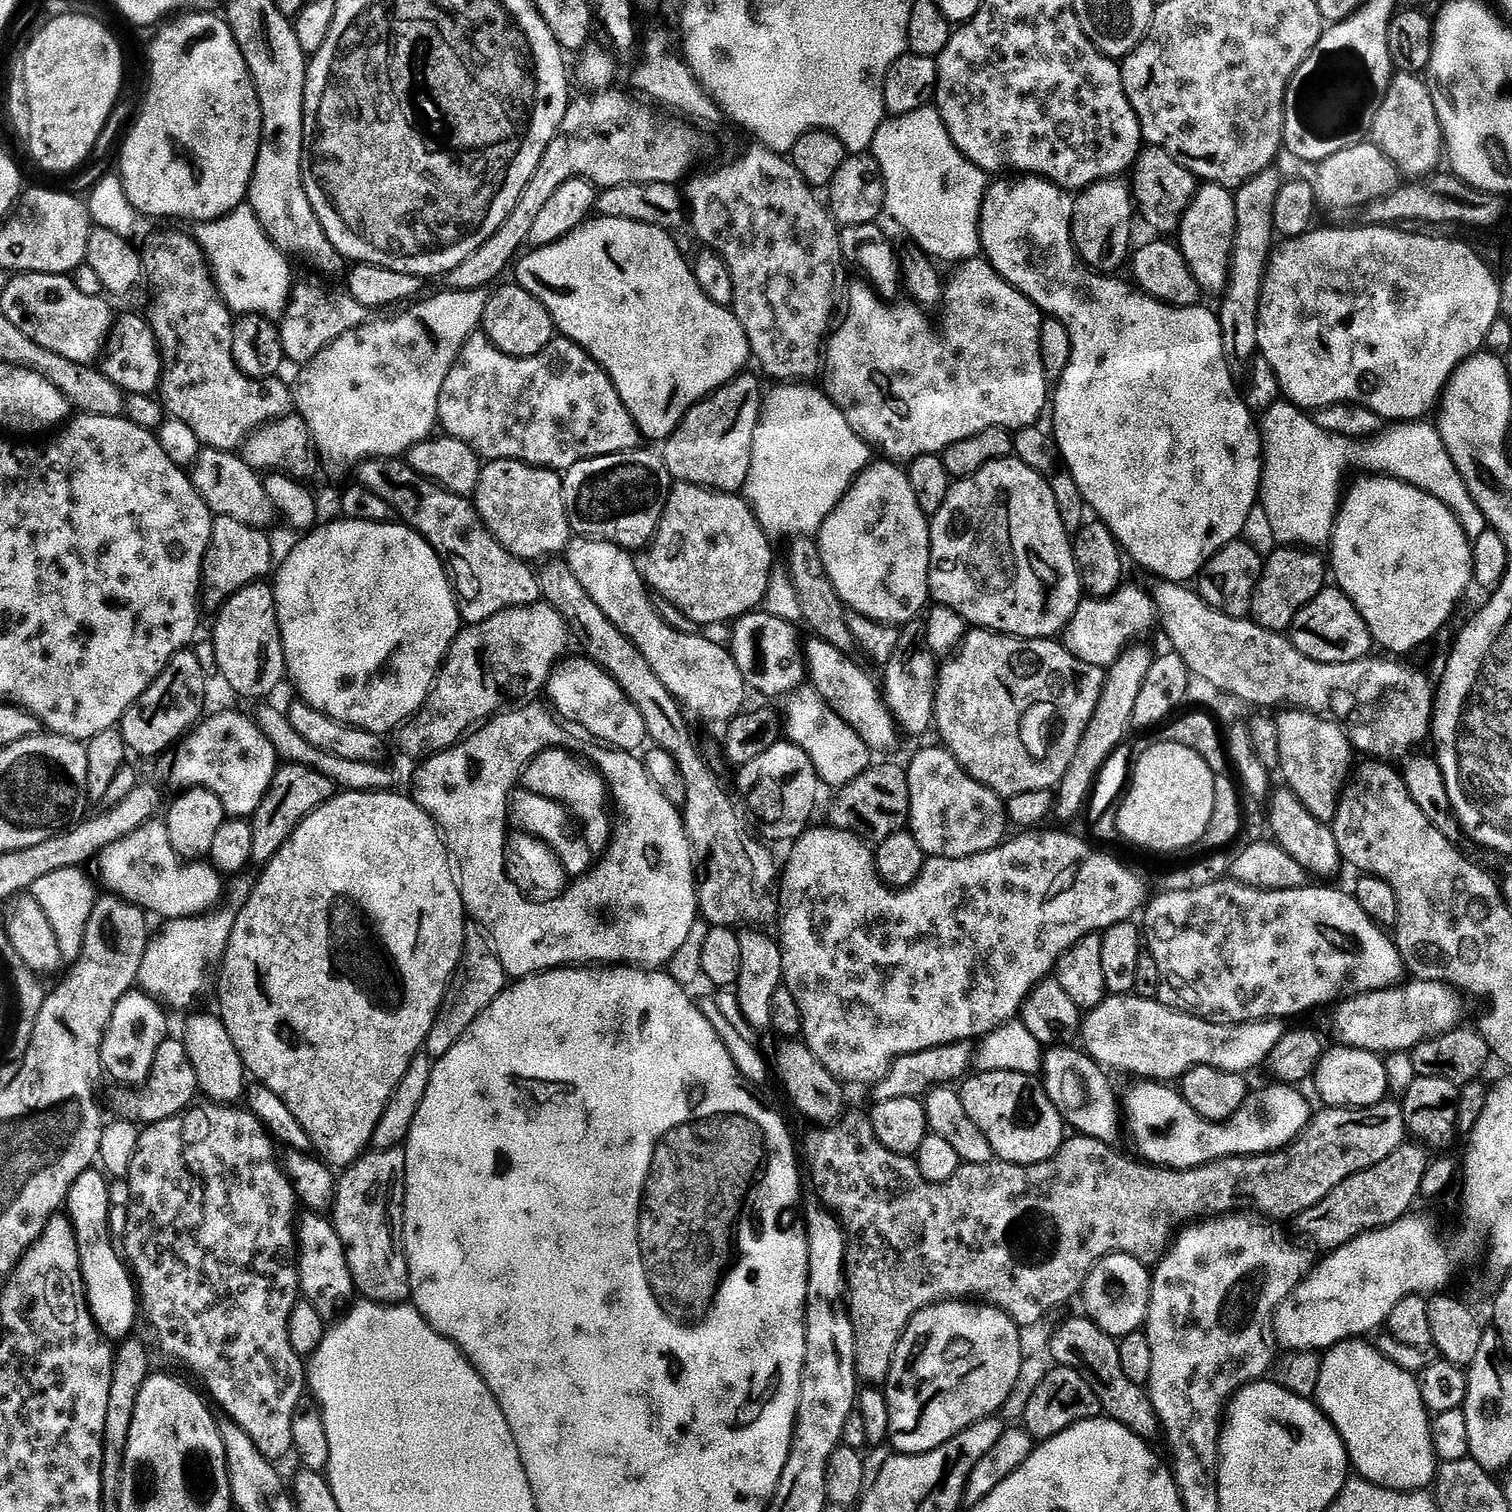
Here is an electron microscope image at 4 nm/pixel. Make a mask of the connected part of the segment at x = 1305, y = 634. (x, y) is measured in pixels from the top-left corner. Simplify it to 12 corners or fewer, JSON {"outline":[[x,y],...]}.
{"outline":[[1325,586],[1290,639],[1306,658],[1355,664],[1374,648],[1350,597]]}

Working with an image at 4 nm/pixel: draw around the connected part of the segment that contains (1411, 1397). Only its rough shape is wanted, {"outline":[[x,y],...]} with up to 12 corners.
{"outline":[[1364,1338],[1314,1395],[1351,1467],[1396,1492],[1438,1471],[1420,1381]]}

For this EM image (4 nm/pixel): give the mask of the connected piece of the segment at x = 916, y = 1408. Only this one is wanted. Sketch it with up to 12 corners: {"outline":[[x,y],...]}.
{"outline":[[951,1302],[908,1325],[886,1381],[890,1444],[917,1456],[995,1415],[1021,1329]]}

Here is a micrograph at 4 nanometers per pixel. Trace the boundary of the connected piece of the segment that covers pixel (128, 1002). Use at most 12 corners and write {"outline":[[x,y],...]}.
{"outline":[[143,990],[118,1001],[104,1071],[147,1085],[169,1013]]}

